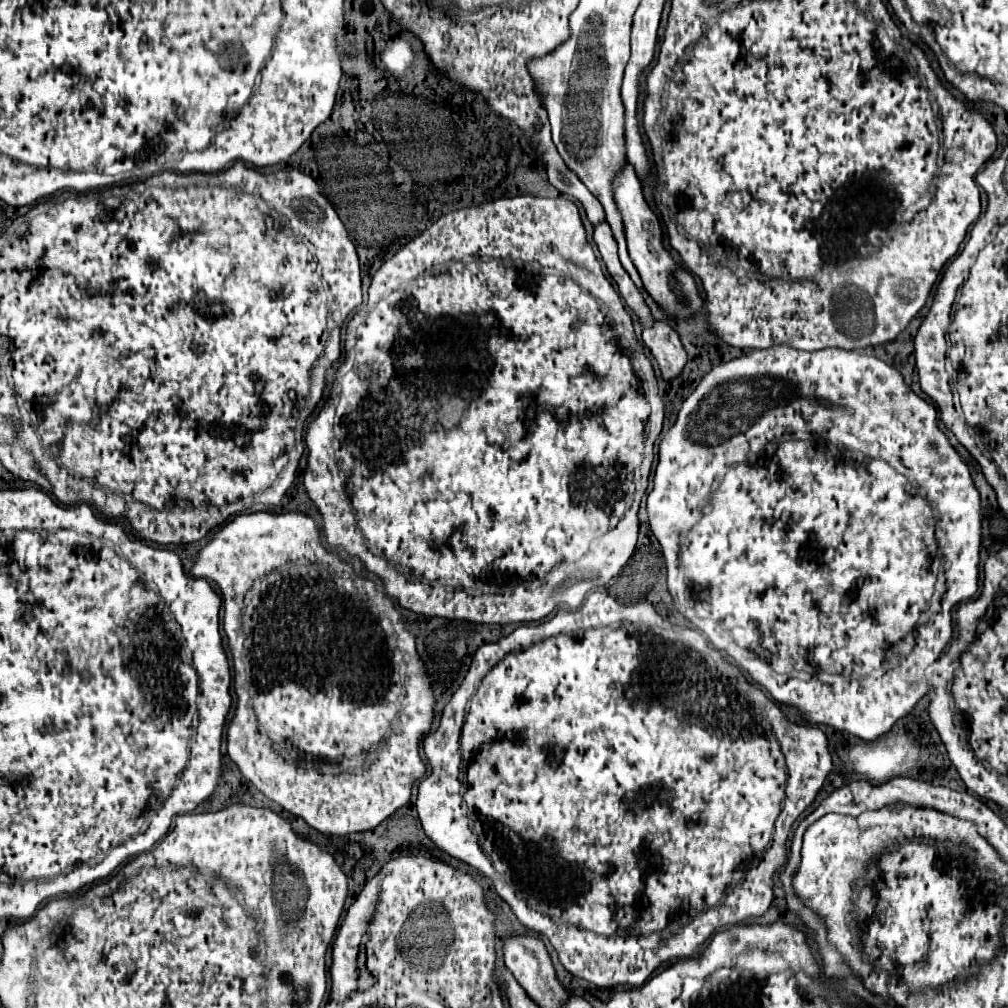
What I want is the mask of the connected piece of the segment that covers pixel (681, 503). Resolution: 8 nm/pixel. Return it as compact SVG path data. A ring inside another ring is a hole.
M777 345L777 347L763 349L763 351L749 351L737 359L715 365L701 379L701 383L695 387L695 391L683 401L675 425L667 431L667 435L659 443L659 467L655 469L653 491L649 493L649 499L647 499L647 523L653 531L653 535L657 537L657 541L661 543L661 553L665 558L665 565L667 565L668 591L673 593L673 583L685 583L685 587L689 587L689 591L693 591L693 599L697 599L697 615L701 615L701 619L695 615L693 607L687 605L685 599L683 599L685 607L683 607L681 615L687 617L687 621L695 629L705 633L709 643L717 651L725 653L735 665L737 665L739 655L745 655L745 651L737 651L737 645L741 649L755 653L757 659L763 663L765 673L763 675L747 675L747 677L753 683L765 687L777 703L787 705L787 707L795 707L801 713L803 721L813 723L813 725L831 725L837 731L845 731L845 733L855 735L863 741L873 741L879 735L889 733L893 729L893 725L899 719L903 719L907 713L911 713L913 707L929 693L931 687L929 687L929 681L925 679L925 669L933 661L939 659L943 649L953 639L953 617L951 617L953 607L959 605L961 601L973 599L979 591L979 551L981 551L983 515L981 515L981 497L979 497L979 491L973 483L969 467L961 459L961 455L955 451L955 447L949 443L947 435L939 429L937 409L929 401L915 395L909 389L909 385L905 383L903 375L895 367L877 359L873 355L872 348L864 350L845 351L845 349L829 347L829 349L819 351L803 351L793 349L793 347L785 347L785 345ZM721 471L727 471L727 473L719 481L713 495L709 495L711 485L715 483L715 479ZM695 489L703 491L703 495L707 495L709 499L703 499L703 495L693 497ZM681 515L697 515L697 519L693 523ZM941 559L945 562L945 577L947 577L947 593L941 601L941 611L929 621L929 625L919 629L915 649L911 651L911 655L899 659L897 669L887 671L881 677L873 677L871 675L873 671L885 667L885 663L891 657L899 655L899 651L897 651L899 641L909 631L915 631L919 617L925 611L929 611L931 597L935 593L937 573L941 569ZM737 595L745 595L745 603L741 603L741 611L733 611L733 599L737 599ZM823 667L829 667L825 671L839 673L843 677L841 683L839 683L839 679L813 679L813 675L823 671Z

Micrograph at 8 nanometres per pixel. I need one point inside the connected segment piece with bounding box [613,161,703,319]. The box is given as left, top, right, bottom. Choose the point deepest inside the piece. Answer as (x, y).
(674, 289)

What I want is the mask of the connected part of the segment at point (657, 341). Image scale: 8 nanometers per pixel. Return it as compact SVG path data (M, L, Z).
M655 321L653 327L645 327L643 343L651 351L651 355L657 359L665 381L681 373L683 365L687 363L687 353L679 341L677 331L669 323Z

